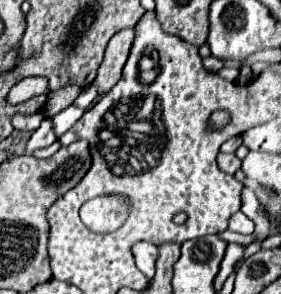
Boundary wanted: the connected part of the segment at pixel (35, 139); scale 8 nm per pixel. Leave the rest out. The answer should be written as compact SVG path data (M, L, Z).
M45 119L45 121L39 125L39 129L33 131L33 135L29 137L29 141L27 141L27 145L25 145L25 153L27 153L27 155L33 155L37 149L45 149L45 147L49 147L51 143L57 141L57 137L53 137L53 129L51 129L49 121L51 121L51 119Z

